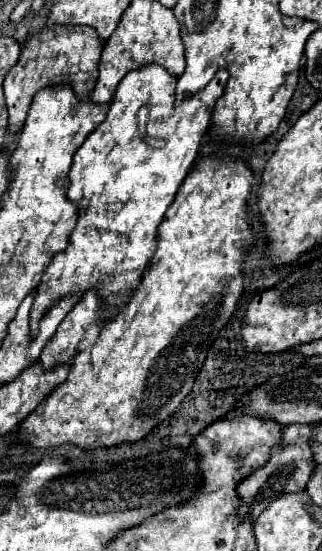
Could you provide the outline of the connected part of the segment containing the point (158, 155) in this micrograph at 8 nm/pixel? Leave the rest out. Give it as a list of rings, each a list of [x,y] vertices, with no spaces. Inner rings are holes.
[[[159,64],[135,68],[119,82],[105,120],[87,136],[79,152],[75,152],[67,196],[79,206],[77,226],[69,236],[67,248],[53,256],[37,286],[31,308],[33,336],[45,310],[69,292],[95,288],[111,306],[101,312],[103,320],[111,318],[117,312],[115,308],[127,302],[127,296],[137,286],[139,276],[155,252],[157,226],[197,158],[215,102],[225,90],[227,76],[227,66],[219,68],[205,88],[185,96],[181,104],[175,104],[177,76],[167,68],[159,68]],[[148,114],[149,132],[146,130]],[[159,140],[165,144],[155,144]]]

